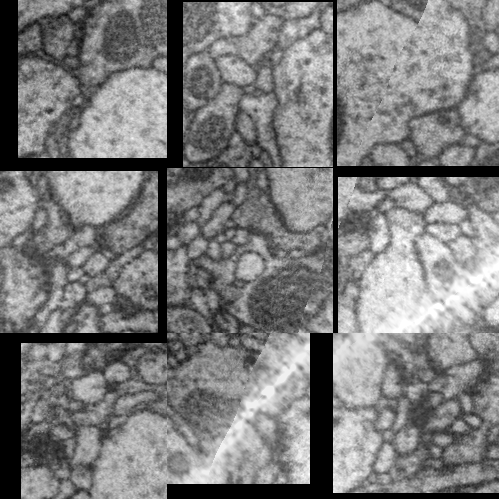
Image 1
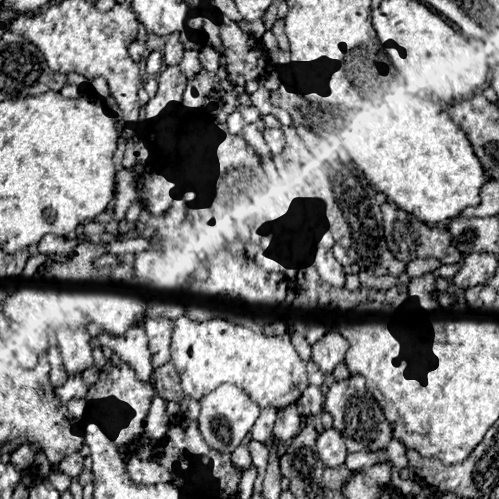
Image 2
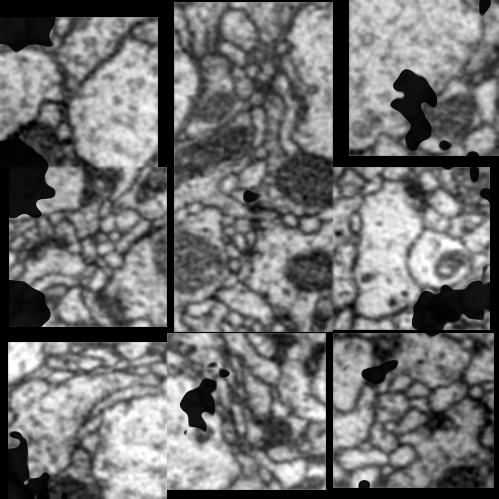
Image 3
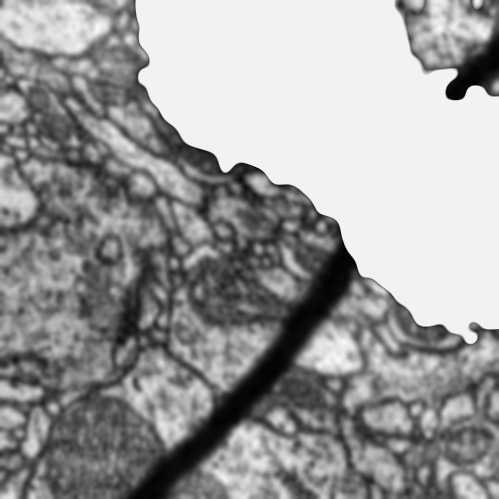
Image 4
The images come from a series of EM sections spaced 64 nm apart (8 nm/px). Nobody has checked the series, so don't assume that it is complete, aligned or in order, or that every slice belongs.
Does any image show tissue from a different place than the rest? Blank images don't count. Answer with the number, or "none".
4

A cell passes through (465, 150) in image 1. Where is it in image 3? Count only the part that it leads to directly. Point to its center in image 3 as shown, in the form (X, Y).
(479, 143)

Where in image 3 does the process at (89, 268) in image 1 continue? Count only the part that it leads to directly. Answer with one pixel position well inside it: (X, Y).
(128, 219)

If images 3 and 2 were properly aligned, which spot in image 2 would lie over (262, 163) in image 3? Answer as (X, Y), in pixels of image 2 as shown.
(346, 282)

